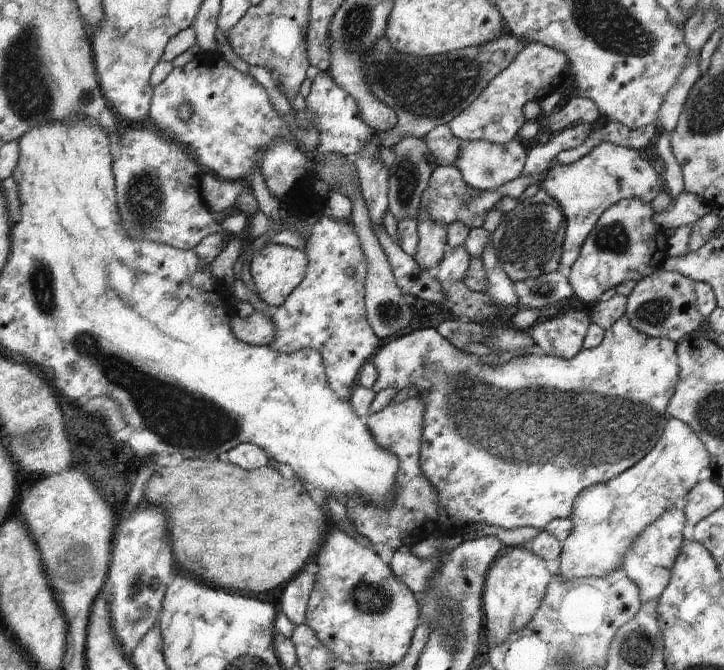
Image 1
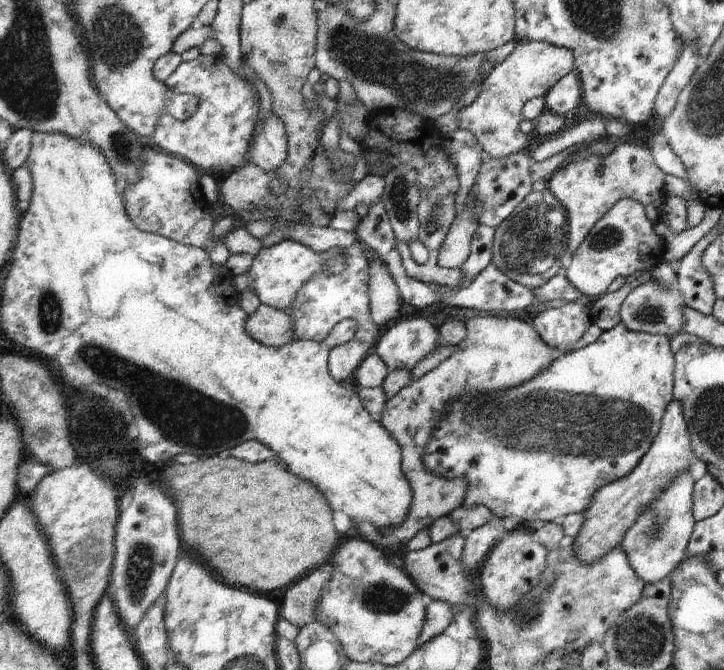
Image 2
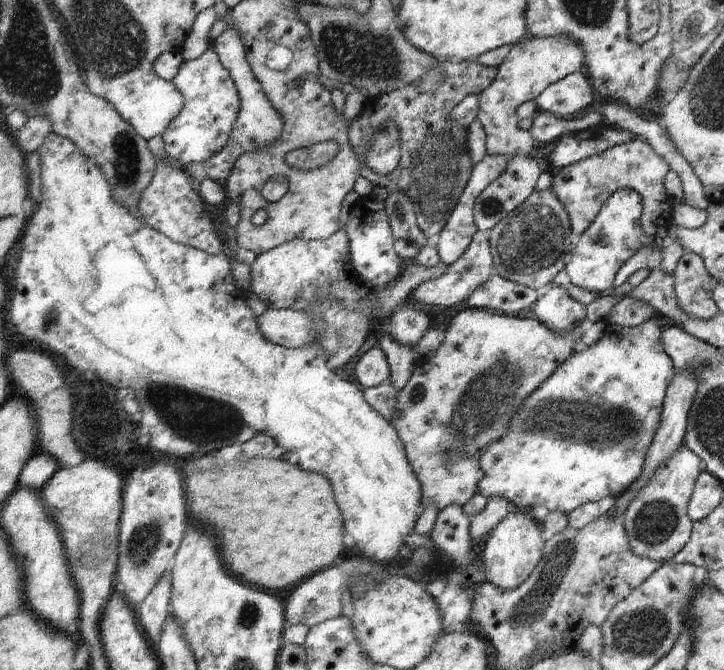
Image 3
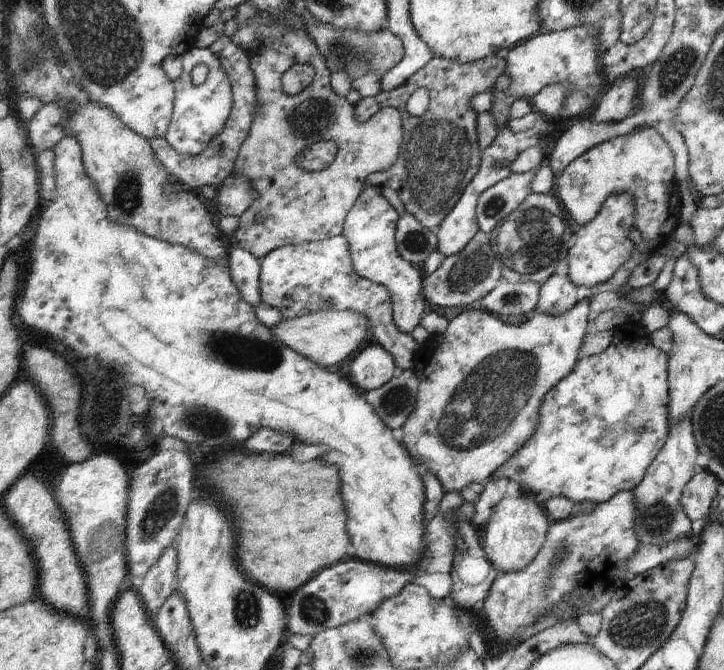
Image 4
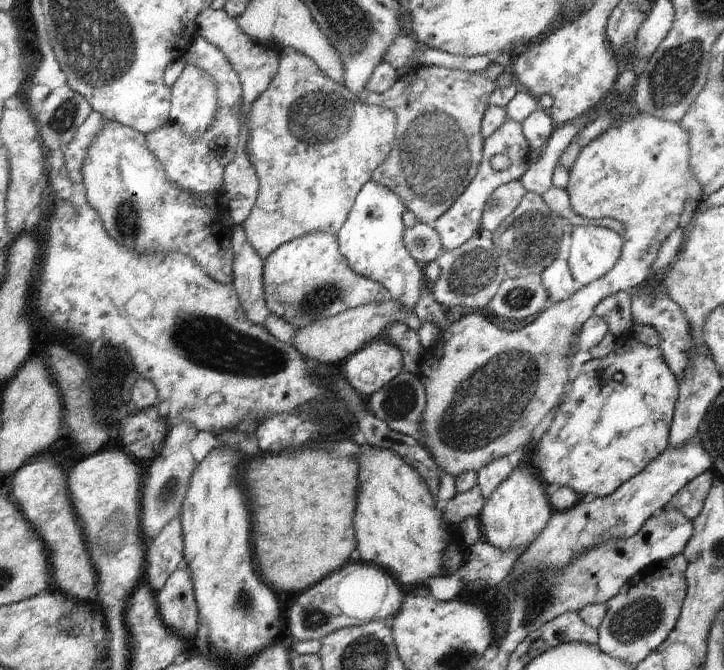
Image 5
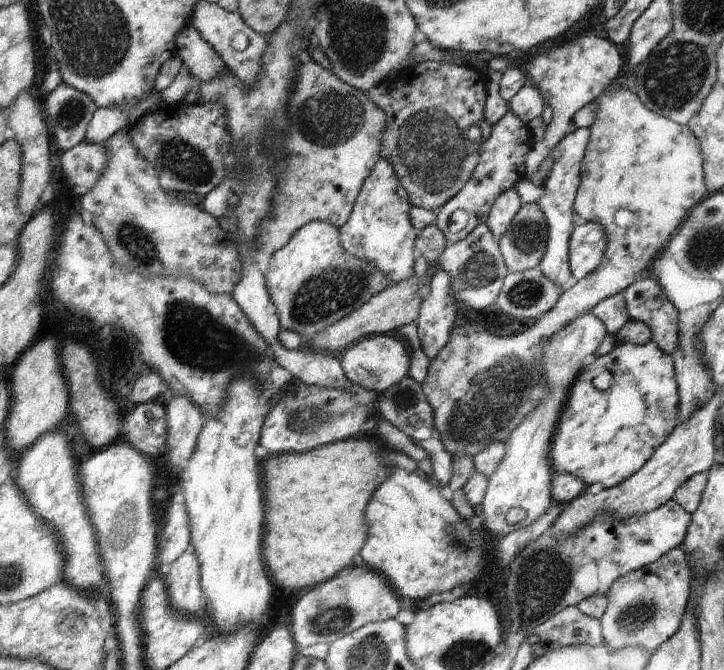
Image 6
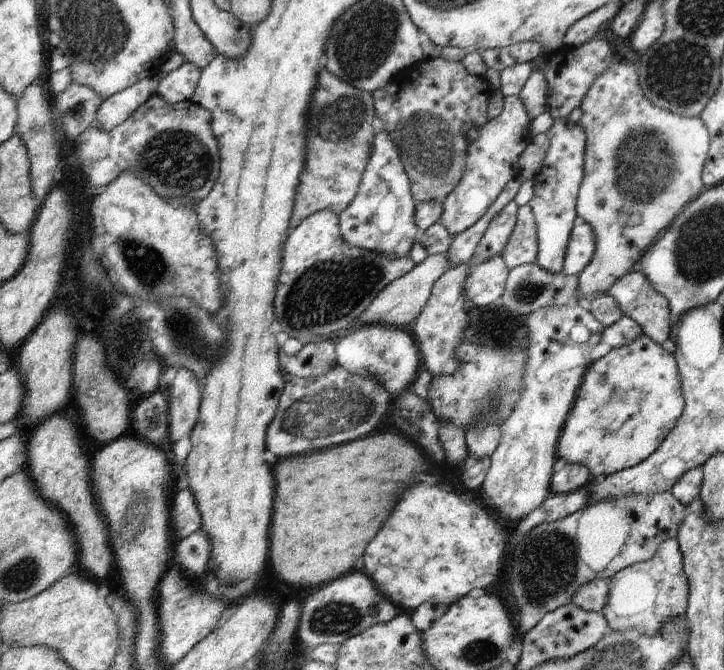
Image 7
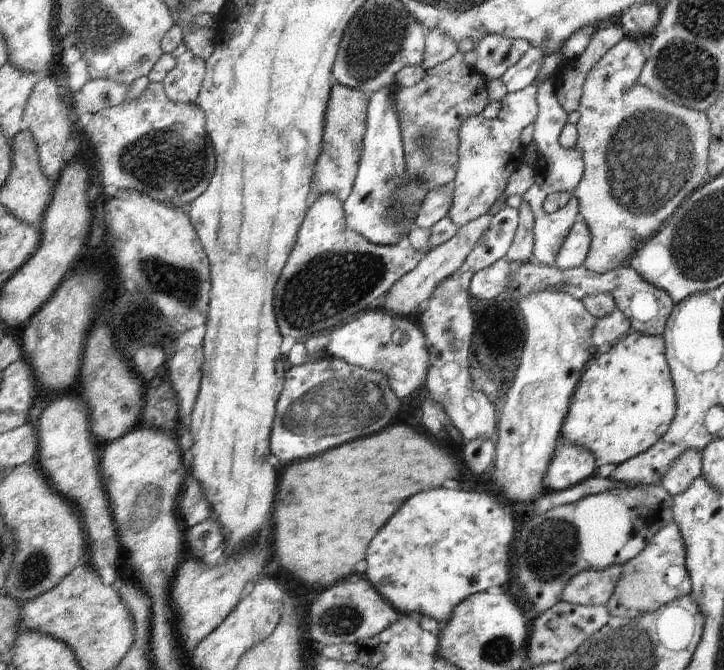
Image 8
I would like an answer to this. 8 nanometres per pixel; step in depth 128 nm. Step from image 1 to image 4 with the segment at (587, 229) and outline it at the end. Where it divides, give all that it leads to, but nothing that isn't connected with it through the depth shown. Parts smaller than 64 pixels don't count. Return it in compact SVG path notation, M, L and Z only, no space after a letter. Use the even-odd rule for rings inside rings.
M640 127L626 136L615 136L604 144L594 146L573 160L564 172L555 178L554 195L558 196L558 200L564 204L572 219L583 227L599 214L610 194L620 194L620 192L630 194L636 210L632 226L640 231L642 240L646 244L652 243L653 248L656 249L672 239L673 231L680 222L680 187L674 176L674 156L669 144L655 128Z

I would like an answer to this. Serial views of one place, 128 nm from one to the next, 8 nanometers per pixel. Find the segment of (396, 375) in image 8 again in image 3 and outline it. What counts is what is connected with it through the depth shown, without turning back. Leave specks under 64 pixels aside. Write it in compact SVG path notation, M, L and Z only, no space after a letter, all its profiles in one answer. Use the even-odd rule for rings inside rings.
M372 348L360 356L354 366L354 376L363 389L376 387L388 381L390 365L381 348Z

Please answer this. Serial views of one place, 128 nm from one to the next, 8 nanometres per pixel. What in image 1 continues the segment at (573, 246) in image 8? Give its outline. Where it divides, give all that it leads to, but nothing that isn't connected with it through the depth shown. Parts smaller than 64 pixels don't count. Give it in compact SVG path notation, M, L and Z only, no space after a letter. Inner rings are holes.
M640 198L620 199L602 213L567 278L579 300L584 304L596 303L606 290L626 281L637 283L662 268L668 257L668 236L656 226L652 218L654 213L652 204Z

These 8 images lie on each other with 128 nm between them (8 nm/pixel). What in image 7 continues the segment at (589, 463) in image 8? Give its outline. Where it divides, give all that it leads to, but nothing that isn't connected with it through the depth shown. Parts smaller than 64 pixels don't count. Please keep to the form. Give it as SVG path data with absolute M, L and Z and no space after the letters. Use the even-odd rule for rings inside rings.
M559 457L555 459L556 468L552 473L552 492L554 494L568 494L587 486L592 481L592 476L586 466L570 464Z

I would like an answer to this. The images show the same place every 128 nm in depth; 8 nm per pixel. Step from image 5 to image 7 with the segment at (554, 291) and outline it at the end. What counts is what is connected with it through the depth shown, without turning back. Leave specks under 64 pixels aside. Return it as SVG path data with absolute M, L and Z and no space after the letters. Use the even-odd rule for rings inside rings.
M564 118L553 122L552 128L546 131L550 146L544 158L543 170L540 170L533 180L534 195L528 204L534 214L538 232L538 252L535 263L550 274L560 274L564 272L564 255L570 233L574 228L574 220L578 216L575 206L584 176L586 134L580 124L569 129Z

